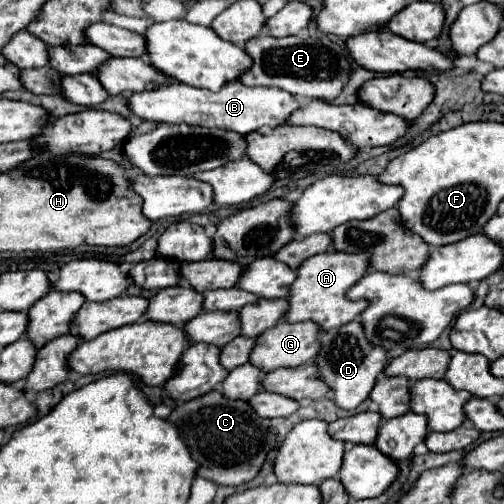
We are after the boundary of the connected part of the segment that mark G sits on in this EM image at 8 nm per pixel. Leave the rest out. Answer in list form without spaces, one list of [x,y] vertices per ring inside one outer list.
[[[279,322],[275,328],[269,328],[257,336],[257,346],[253,346],[253,356],[249,356],[249,362],[263,372],[273,372],[277,368],[291,368],[291,366],[301,366],[313,362],[313,358],[319,352],[319,328],[313,322],[297,322],[297,324],[287,324]]]

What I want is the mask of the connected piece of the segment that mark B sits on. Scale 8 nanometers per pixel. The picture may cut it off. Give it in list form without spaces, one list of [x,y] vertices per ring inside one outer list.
[[[181,82],[159,86],[153,90],[127,94],[129,108],[143,120],[149,122],[167,122],[167,124],[189,124],[189,126],[205,126],[205,128],[225,128],[241,134],[249,134],[261,126],[283,126],[287,124],[291,112],[295,112],[301,104],[295,96],[281,88],[249,88],[241,82],[229,82],[219,92],[211,92],[205,88],[193,88]]]

